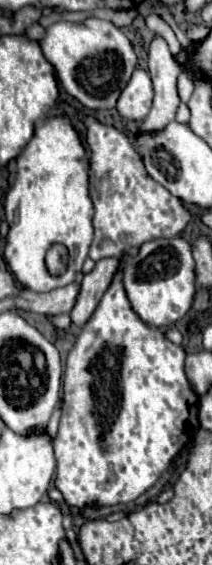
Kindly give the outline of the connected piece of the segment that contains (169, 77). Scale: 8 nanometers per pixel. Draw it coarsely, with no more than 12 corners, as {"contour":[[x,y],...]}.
{"contour":[[163,37],[149,45],[155,97],[141,133],[165,129],[175,119],[177,75]]}

